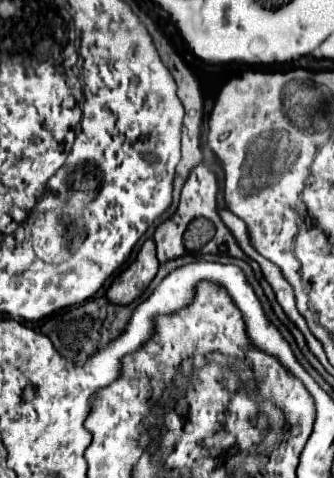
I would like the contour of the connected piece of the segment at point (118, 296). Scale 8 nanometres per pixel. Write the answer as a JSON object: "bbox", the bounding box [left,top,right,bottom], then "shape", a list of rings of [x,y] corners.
{"bbox":[106,239,158,305],"shape":[[[148,239],[136,261],[126,269],[122,271],[114,283],[110,285],[106,297],[112,305],[130,305],[132,301],[136,301],[144,289],[150,285],[150,281],[156,277],[158,273],[158,261],[156,261],[156,251],[154,251],[154,241]]]}

